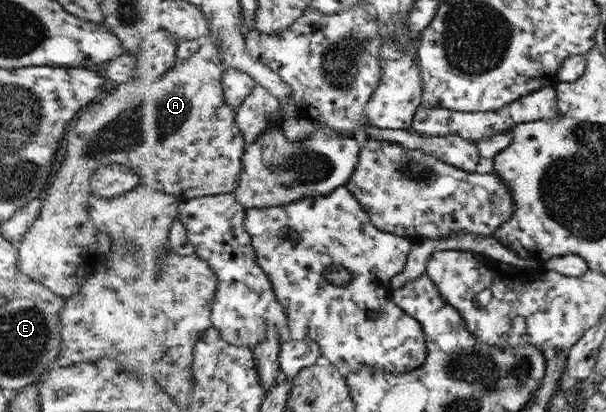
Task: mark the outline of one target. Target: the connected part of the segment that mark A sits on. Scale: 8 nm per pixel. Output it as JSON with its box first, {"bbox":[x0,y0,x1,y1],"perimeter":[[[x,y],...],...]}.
{"bbox":[17,34,247,298],"perimeter":[[[210,34],[198,52],[180,60],[170,73],[160,79],[128,80],[116,84],[111,93],[102,95],[78,114],[65,136],[65,160],[53,183],[45,190],[40,215],[17,245],[18,266],[26,277],[67,298],[79,293],[96,269],[105,265],[106,256],[98,252],[97,229],[90,221],[88,209],[91,194],[89,183],[95,172],[94,155],[98,161],[106,159],[109,163],[132,168],[141,186],[154,186],[184,200],[236,192],[244,171],[247,138],[240,127],[236,108],[226,100],[224,79],[228,71],[228,64],[222,58],[222,40],[218,34]]]}

